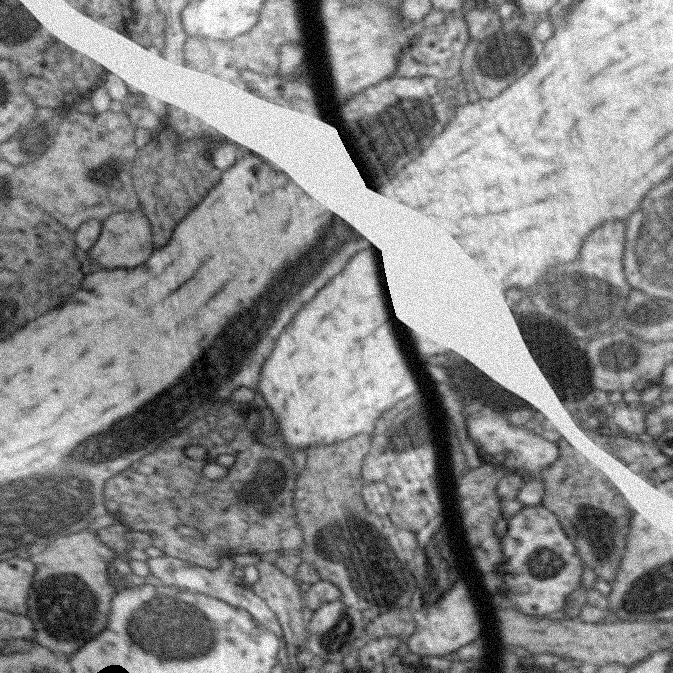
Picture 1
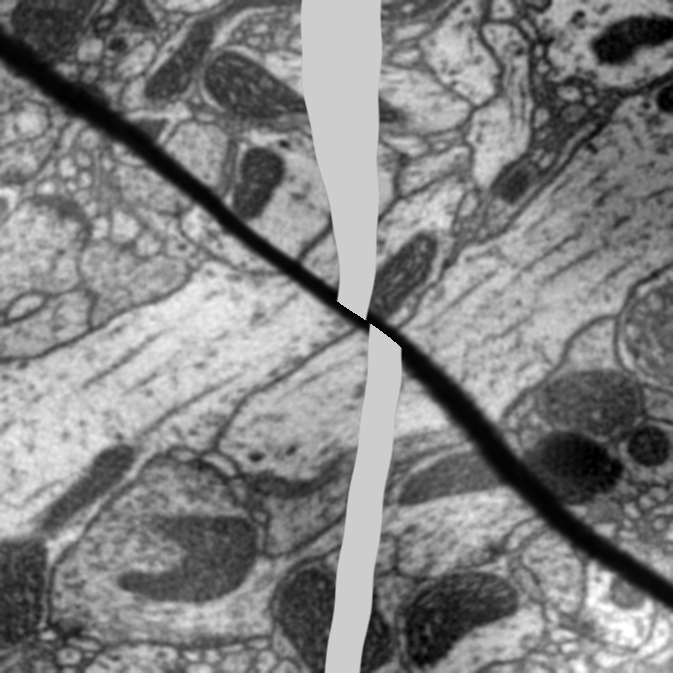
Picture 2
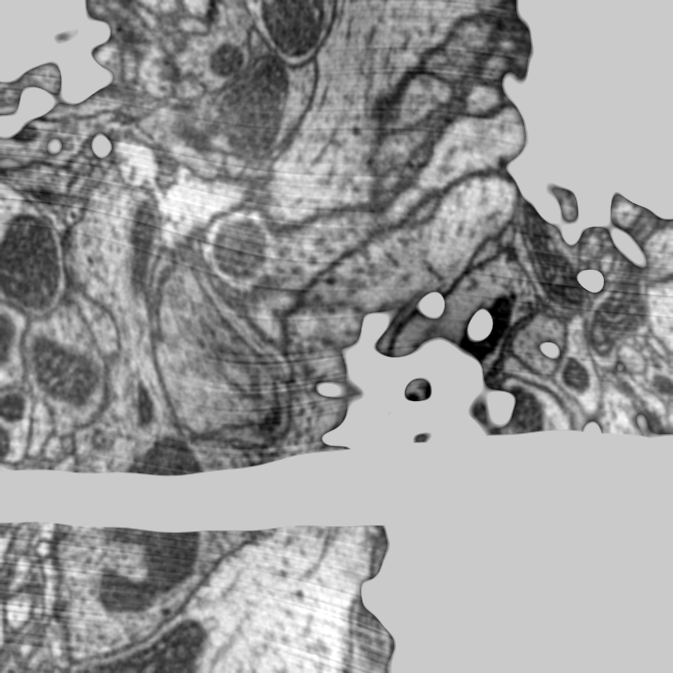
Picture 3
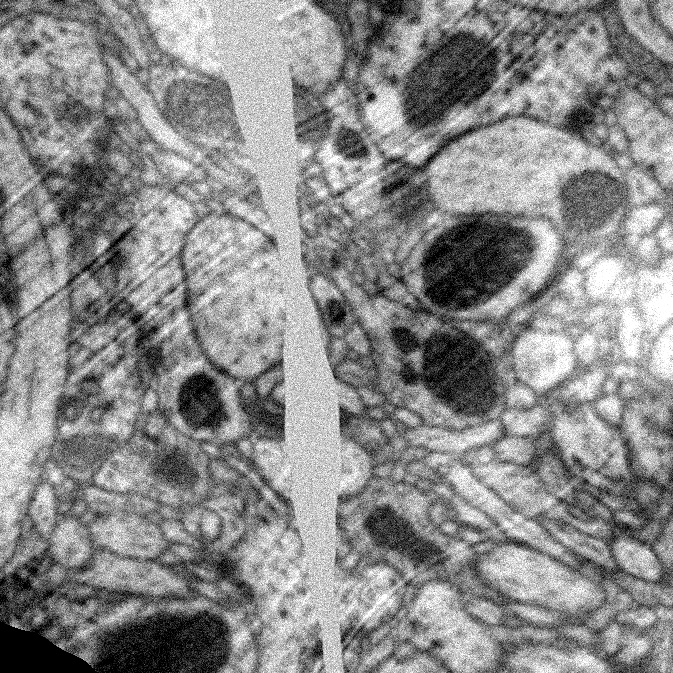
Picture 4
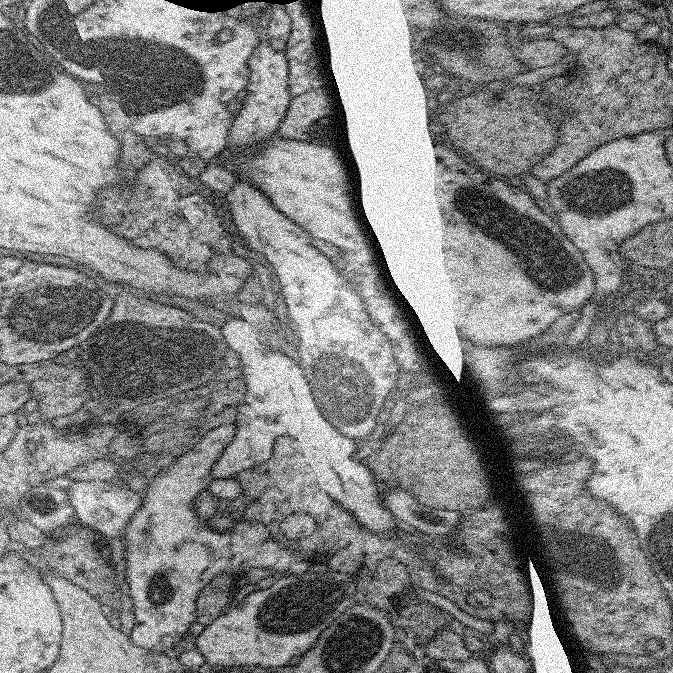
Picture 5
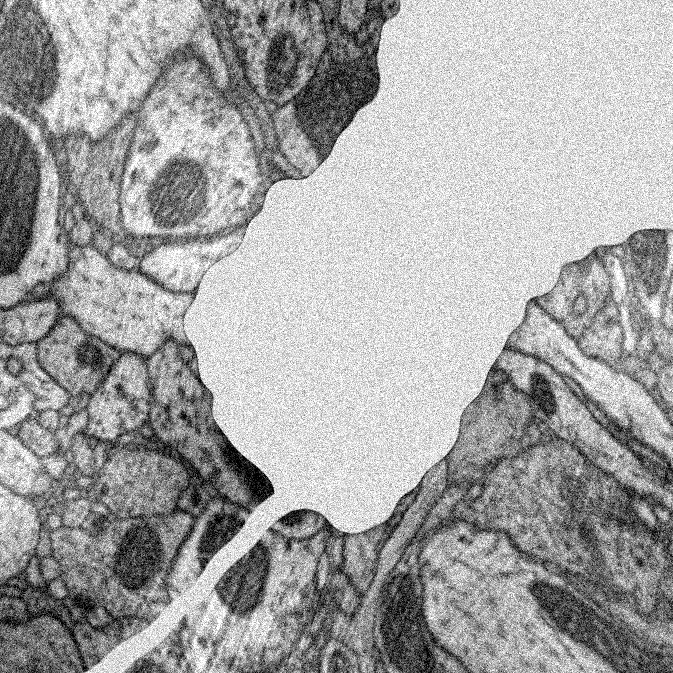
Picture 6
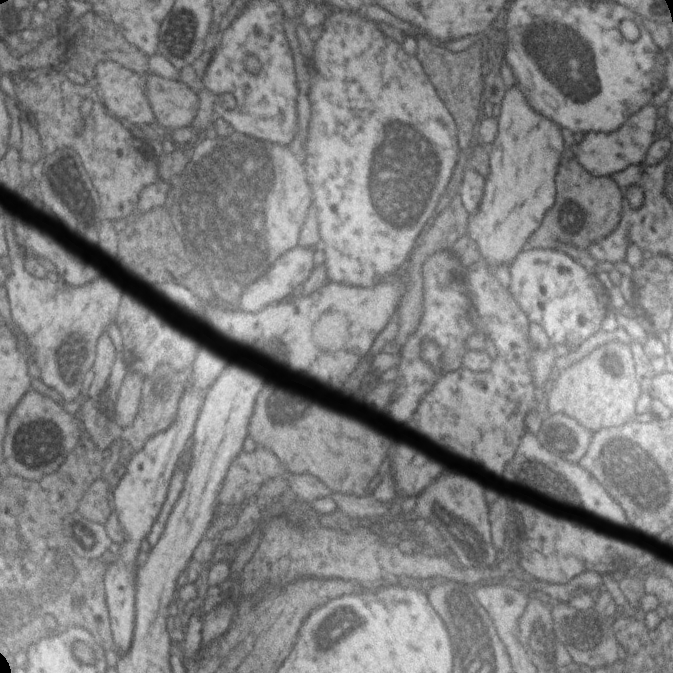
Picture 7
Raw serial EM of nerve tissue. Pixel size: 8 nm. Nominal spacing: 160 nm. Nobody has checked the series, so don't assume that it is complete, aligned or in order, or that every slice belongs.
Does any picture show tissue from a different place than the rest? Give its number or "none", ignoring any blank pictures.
4

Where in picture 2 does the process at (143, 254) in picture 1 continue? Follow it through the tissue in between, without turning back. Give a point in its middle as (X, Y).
(62, 319)

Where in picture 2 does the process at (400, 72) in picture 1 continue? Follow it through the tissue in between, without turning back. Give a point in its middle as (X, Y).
(418, 173)

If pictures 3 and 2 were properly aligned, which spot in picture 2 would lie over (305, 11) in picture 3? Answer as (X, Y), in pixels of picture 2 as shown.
(662, 325)

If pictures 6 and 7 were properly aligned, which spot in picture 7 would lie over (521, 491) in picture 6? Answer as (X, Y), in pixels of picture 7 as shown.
(294, 520)

